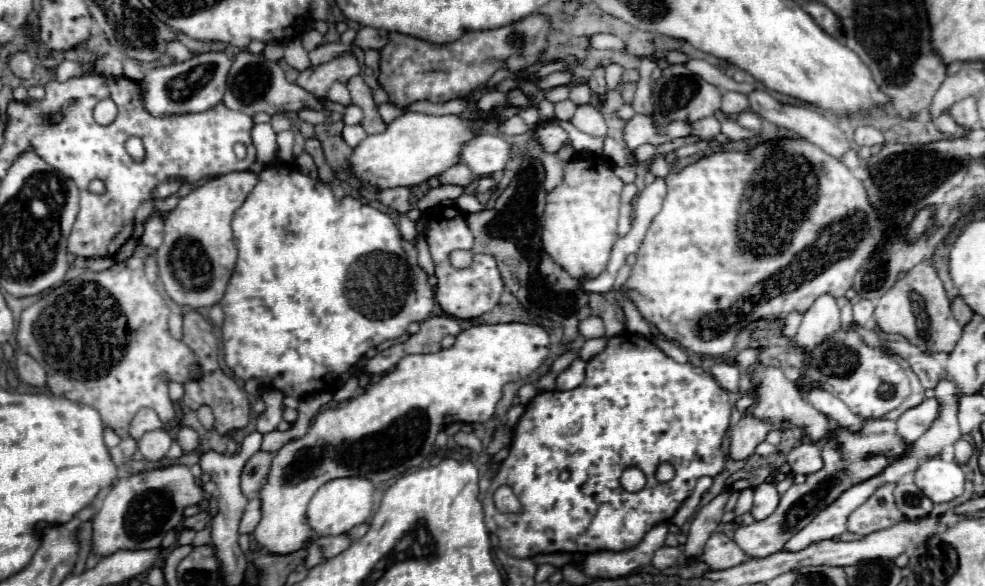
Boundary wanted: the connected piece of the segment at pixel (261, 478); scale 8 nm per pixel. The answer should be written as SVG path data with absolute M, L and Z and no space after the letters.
M258 450L256 454L250 456L250 460L246 462L246 466L242 470L242 492L244 492L244 496L258 494L262 490L262 486L266 484L272 460L274 460L274 456L270 456L264 450Z

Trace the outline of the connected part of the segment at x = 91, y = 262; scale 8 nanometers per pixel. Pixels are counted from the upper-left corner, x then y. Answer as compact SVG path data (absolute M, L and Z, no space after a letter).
M88 258L88 260L86 260L88 270L94 270L94 272L102 272L102 270L110 268L112 264L114 264L112 258Z

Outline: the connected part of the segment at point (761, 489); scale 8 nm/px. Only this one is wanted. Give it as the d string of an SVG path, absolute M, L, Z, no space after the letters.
M760 484L754 488L754 508L752 508L752 516L754 520L764 520L768 518L776 506L778 506L778 492L774 488L774 484Z

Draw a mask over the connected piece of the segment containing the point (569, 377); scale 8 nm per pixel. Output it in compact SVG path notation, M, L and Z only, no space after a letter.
M580 358L574 360L566 370L562 370L556 376L556 390L572 390L580 386L584 382L584 368L586 368L586 362L582 362Z

